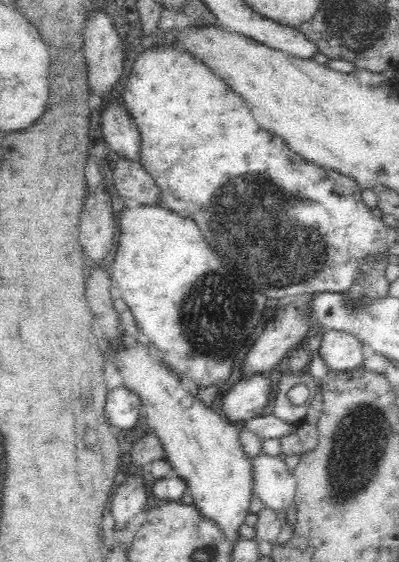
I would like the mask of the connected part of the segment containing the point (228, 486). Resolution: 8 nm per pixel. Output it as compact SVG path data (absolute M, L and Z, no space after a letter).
M118 332L115 337L109 337L109 348L101 350L104 353L109 350L107 365L113 365L115 371L121 376L122 385L137 394L142 401L144 417L142 425L147 429L151 427L154 434L161 443L164 450L165 459L171 463L175 475L185 478L189 482L189 491L193 496L194 506L203 517L215 522L225 540L234 546L243 536L239 534L239 527L245 523L245 518L250 512L249 502L252 492L252 473L250 463L242 453L239 442L240 427L227 420L225 416L213 411L211 406L207 406L204 400L199 400L189 391L185 391L181 386L179 375L163 362L161 358L154 357L150 351L150 344L147 342L131 341L126 343L126 337Z

